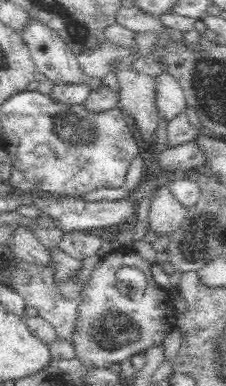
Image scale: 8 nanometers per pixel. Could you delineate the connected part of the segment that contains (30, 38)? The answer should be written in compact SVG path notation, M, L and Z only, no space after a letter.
M33 19L28 20L30 20L30 23L28 23L26 31L22 31L21 36L24 39L25 45L28 46L30 56L36 67L36 73L42 73L46 80L50 79L54 83L54 86L80 86L90 90L90 93L100 92L105 87L107 79L97 79L85 73L77 61L77 55L70 50L70 47L64 43L61 37L58 37L51 29L44 27L41 23Z

